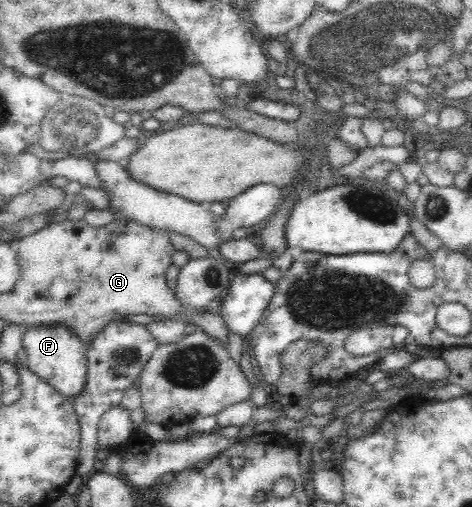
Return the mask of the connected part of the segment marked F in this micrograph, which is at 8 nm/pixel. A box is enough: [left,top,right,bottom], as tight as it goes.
[21,326,87,400]

